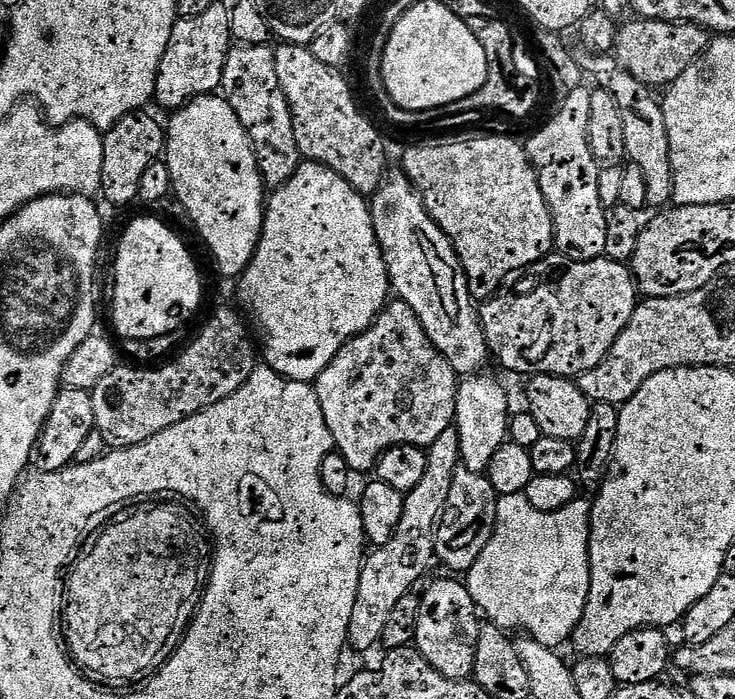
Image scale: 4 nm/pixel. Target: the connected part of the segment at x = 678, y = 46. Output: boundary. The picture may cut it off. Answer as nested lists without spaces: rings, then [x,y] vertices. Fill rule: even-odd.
[[[632,18],[628,25],[619,29],[614,55],[623,68],[652,90],[664,90],[672,85],[708,48],[710,33],[698,24],[681,24],[670,20],[645,20]]]

